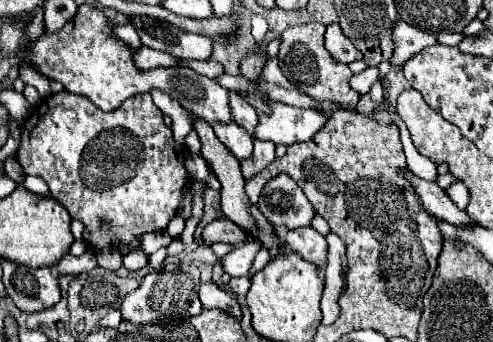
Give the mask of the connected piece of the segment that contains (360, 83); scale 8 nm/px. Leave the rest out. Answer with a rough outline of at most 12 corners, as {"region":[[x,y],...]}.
{"region":[[378,67],[366,71],[350,79],[354,91],[360,95],[370,91],[378,79]]}

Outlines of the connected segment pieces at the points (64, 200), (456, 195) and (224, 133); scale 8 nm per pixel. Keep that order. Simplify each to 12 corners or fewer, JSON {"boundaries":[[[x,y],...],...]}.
{"boundaries":[[[68,91],[16,157],[98,251],[164,231],[188,149],[150,93]],[[452,183],[446,191],[450,201],[464,209],[468,205],[468,191],[462,183]],[[216,121],[216,137],[236,159],[250,157],[252,135],[244,127]]]}

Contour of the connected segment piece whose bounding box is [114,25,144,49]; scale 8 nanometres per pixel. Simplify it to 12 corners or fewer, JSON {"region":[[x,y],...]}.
{"region":[[114,25],[114,33],[130,47],[144,47],[134,25]]}

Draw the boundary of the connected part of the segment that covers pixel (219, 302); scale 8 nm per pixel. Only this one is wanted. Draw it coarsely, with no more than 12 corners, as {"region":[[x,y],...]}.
{"region":[[202,283],[200,301],[206,309],[226,309],[242,317],[240,305],[218,285]]}

